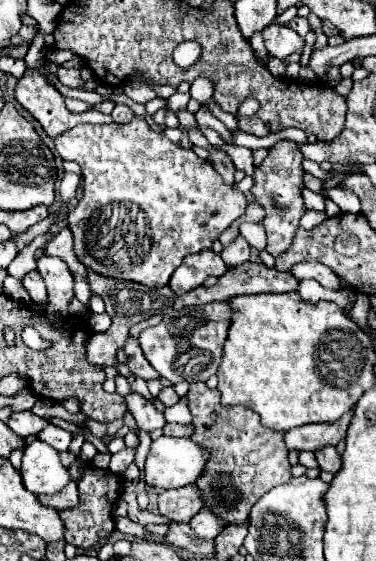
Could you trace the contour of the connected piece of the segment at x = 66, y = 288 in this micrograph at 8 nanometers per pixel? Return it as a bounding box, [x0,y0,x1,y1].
[37,254,73,326]

